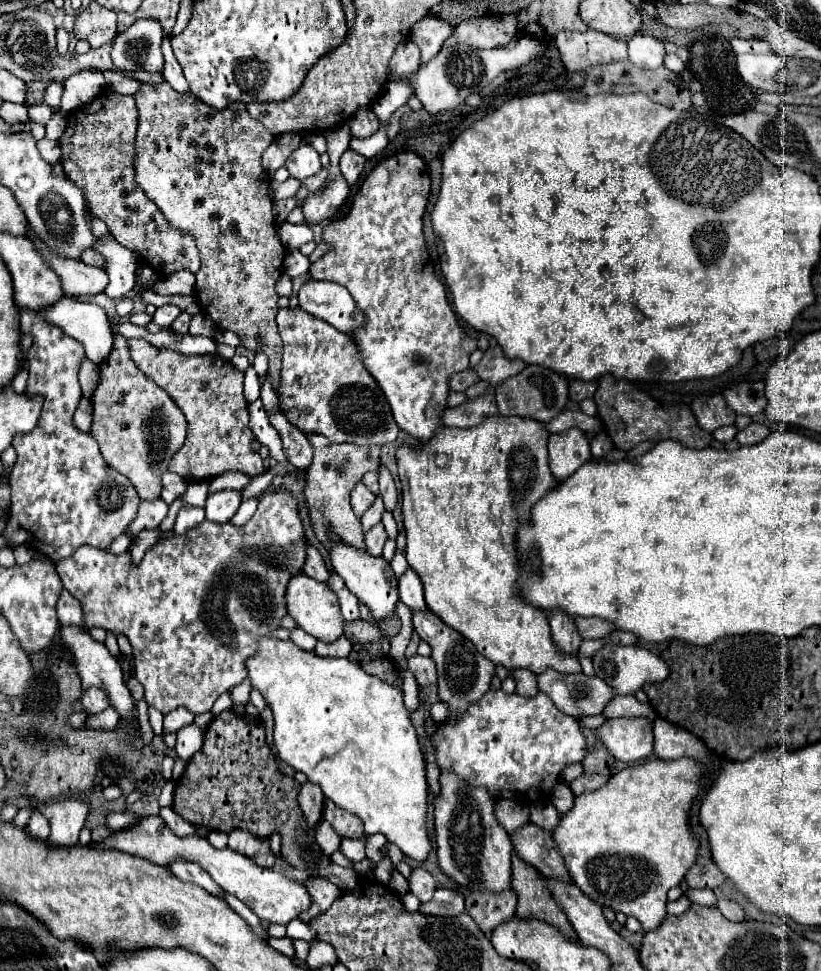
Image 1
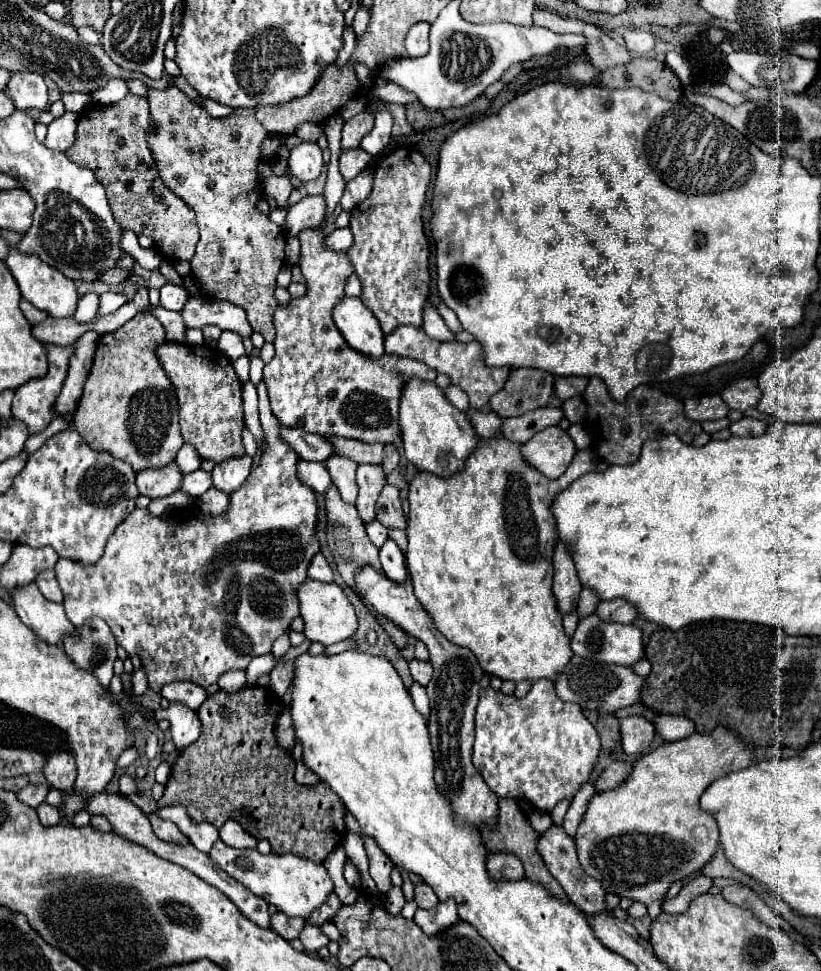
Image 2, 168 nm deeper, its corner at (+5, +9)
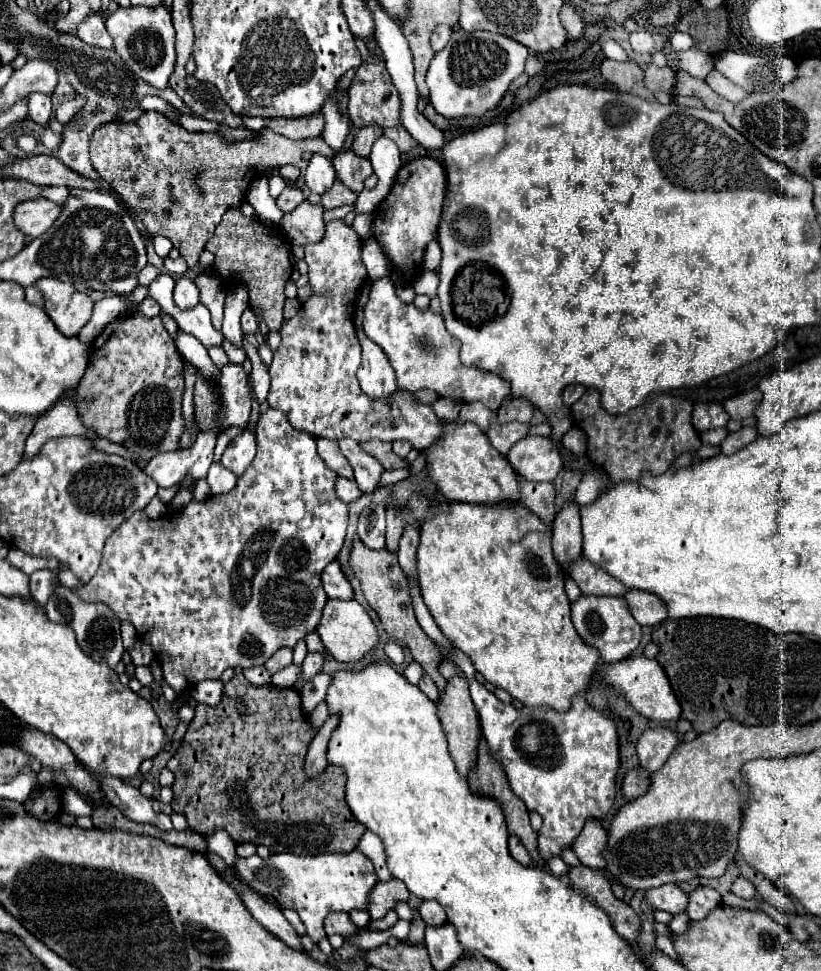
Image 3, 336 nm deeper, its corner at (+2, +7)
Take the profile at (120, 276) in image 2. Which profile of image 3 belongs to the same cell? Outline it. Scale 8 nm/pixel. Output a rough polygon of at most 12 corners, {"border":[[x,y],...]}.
{"border":[[148,266],[140,272],[140,286],[148,286],[162,272],[156,266]]}

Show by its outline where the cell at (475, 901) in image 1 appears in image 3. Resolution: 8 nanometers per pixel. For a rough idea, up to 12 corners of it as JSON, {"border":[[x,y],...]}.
{"border":[[510,836],[510,854],[522,866],[530,866],[532,858],[520,838]]}

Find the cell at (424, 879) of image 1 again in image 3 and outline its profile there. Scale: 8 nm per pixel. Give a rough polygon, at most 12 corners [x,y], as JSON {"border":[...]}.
{"border":[[422,902],[420,916],[426,926],[446,924],[438,902]]}

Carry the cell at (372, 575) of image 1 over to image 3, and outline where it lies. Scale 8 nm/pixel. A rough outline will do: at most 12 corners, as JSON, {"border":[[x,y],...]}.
{"border":[[448,680],[438,714],[466,778],[480,734],[468,680]]}

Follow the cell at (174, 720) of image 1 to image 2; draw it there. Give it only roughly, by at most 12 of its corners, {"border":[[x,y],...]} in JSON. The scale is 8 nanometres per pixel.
{"border":[[173,682],[161,690],[171,704],[197,710],[207,694],[201,686]]}

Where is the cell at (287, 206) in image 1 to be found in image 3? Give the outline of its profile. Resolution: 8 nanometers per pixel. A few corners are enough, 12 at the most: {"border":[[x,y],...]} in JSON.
{"border":[[372,124],[360,128],[352,150],[368,158],[372,142],[382,136],[382,128]]}

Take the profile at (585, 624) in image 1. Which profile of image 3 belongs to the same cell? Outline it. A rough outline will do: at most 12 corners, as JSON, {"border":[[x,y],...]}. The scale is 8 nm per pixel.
{"border":[[642,590],[624,594],[632,616],[642,626],[668,618],[664,602]]}

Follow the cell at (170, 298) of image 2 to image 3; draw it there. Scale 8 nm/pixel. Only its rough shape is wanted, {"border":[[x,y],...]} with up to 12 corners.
{"border":[[182,276],[174,286],[178,308],[198,304],[198,288],[192,278]]}

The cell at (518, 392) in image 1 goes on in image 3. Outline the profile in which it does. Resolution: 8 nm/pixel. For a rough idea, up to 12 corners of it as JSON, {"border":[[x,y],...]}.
{"border":[[506,400],[496,412],[500,424],[530,422],[534,406]]}

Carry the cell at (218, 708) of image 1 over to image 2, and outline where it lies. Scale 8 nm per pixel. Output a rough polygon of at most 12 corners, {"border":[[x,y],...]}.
{"border":[[245,670],[219,676],[219,690],[233,694],[245,686]]}

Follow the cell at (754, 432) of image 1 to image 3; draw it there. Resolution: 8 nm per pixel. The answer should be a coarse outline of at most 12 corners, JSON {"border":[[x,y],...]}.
{"border":[[740,428],[720,444],[730,456],[758,438],[756,428]]}

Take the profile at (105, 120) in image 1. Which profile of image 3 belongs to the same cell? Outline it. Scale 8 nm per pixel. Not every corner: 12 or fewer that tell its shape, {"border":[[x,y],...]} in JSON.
{"border":[[160,112],[90,140],[98,174],[190,268],[266,168],[322,136],[226,142]]}

